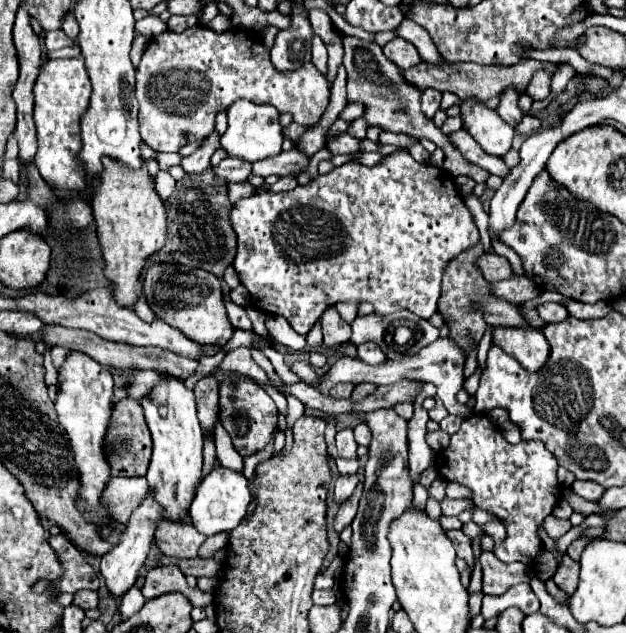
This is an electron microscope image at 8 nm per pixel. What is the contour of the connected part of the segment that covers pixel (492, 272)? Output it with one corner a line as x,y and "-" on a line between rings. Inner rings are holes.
485,252
477,260
477,268
481,270
483,278
489,280
489,282
499,282
499,280
505,280
505,278
513,276
513,270
511,270
507,258
497,256
495,252

